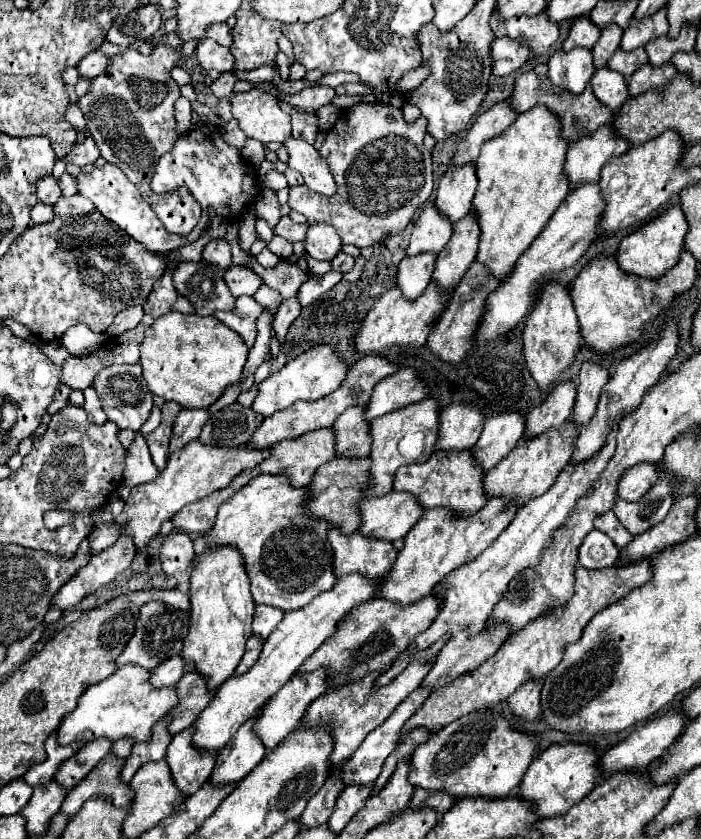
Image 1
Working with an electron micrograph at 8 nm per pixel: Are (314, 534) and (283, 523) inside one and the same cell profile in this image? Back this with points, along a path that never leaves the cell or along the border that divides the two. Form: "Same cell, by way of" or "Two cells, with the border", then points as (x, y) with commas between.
Same cell, by way of (299, 533)

